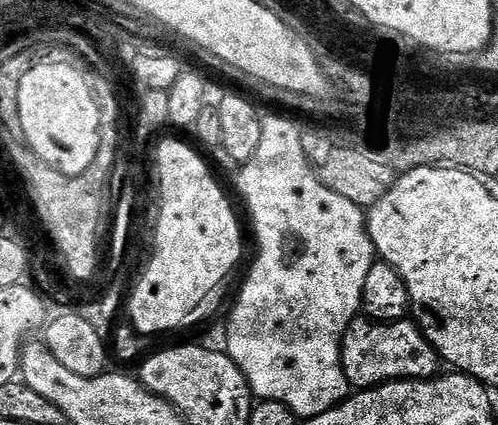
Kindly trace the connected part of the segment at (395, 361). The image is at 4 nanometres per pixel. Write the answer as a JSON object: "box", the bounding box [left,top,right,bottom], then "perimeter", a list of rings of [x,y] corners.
{"box":[342,317,441,389],"perimeter":[[[356,317],[343,334],[342,364],[350,386],[366,389],[393,379],[434,379],[441,360],[414,322],[373,323],[366,317]]]}

